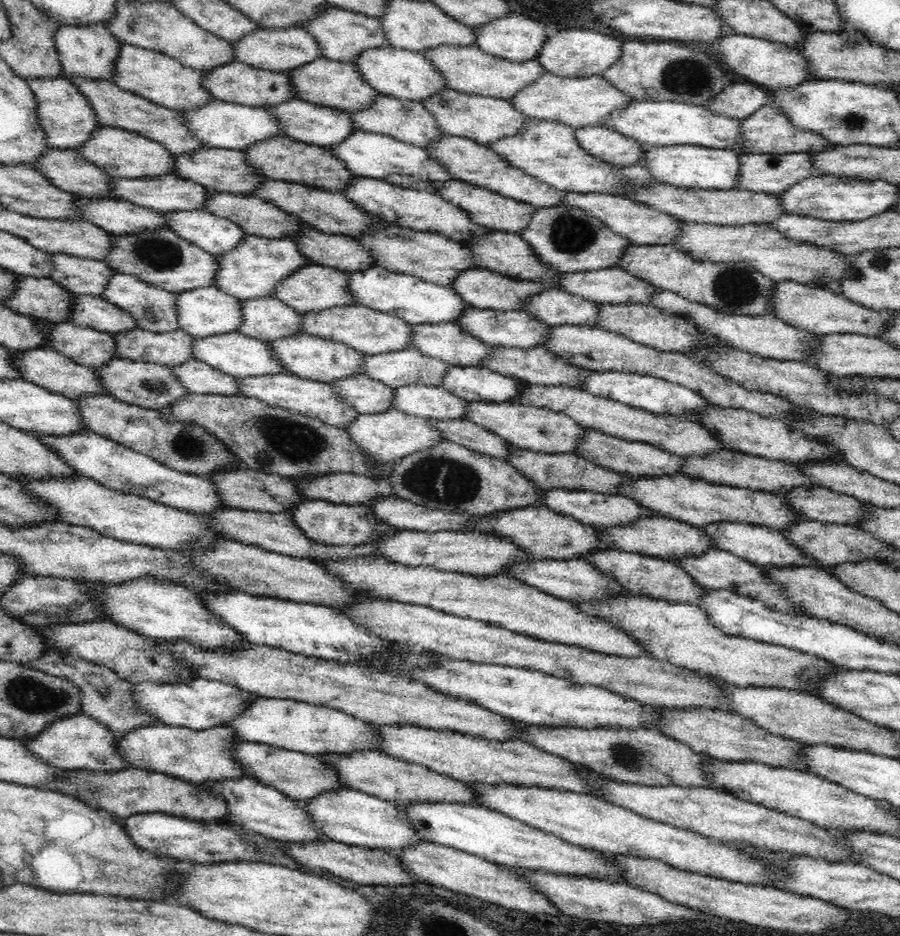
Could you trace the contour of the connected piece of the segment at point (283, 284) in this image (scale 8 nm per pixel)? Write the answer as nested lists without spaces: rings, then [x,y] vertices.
[[[316,263],[302,265],[298,270],[286,275],[276,286],[275,291],[271,294],[280,302],[295,308],[300,314],[310,311],[326,310],[330,307],[343,307],[359,304],[353,300],[349,293],[347,272],[338,271],[334,267],[325,267]]]

